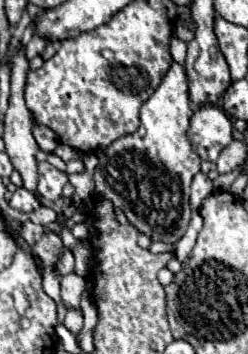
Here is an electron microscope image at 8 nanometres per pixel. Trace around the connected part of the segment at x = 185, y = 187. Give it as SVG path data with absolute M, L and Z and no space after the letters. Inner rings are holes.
M174 62L156 92L142 104L140 128L102 150L94 174L96 194L100 198L106 198L120 208L128 222L136 226L140 234L148 236L150 242L166 242L172 246L170 252L174 258L166 266L170 272L180 270L176 244L190 224L190 182L200 170L202 162L186 136L190 116L192 108L188 98L188 80L184 68Z

